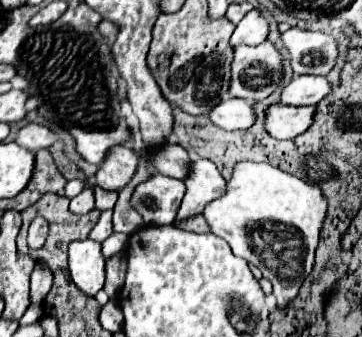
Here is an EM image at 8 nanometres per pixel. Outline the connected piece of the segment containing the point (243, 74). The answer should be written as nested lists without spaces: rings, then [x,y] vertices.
[[[264,41],[260,45],[242,45],[234,49],[228,81],[228,93],[232,97],[256,101],[268,97],[280,87],[280,55],[270,41]]]

